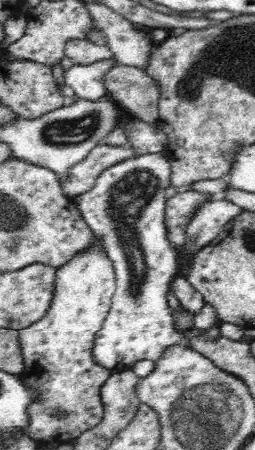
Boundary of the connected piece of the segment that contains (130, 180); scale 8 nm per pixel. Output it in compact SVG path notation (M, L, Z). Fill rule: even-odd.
M144 154L122 160L102 172L94 186L78 194L74 204L84 222L98 234L116 266L116 292L112 308L92 346L94 362L110 372L132 370L140 360L158 362L172 346L190 348L186 332L176 328L176 318L168 296L174 290L178 272L176 246L166 238L164 210L168 196L164 190L172 184L172 164L166 154Z

